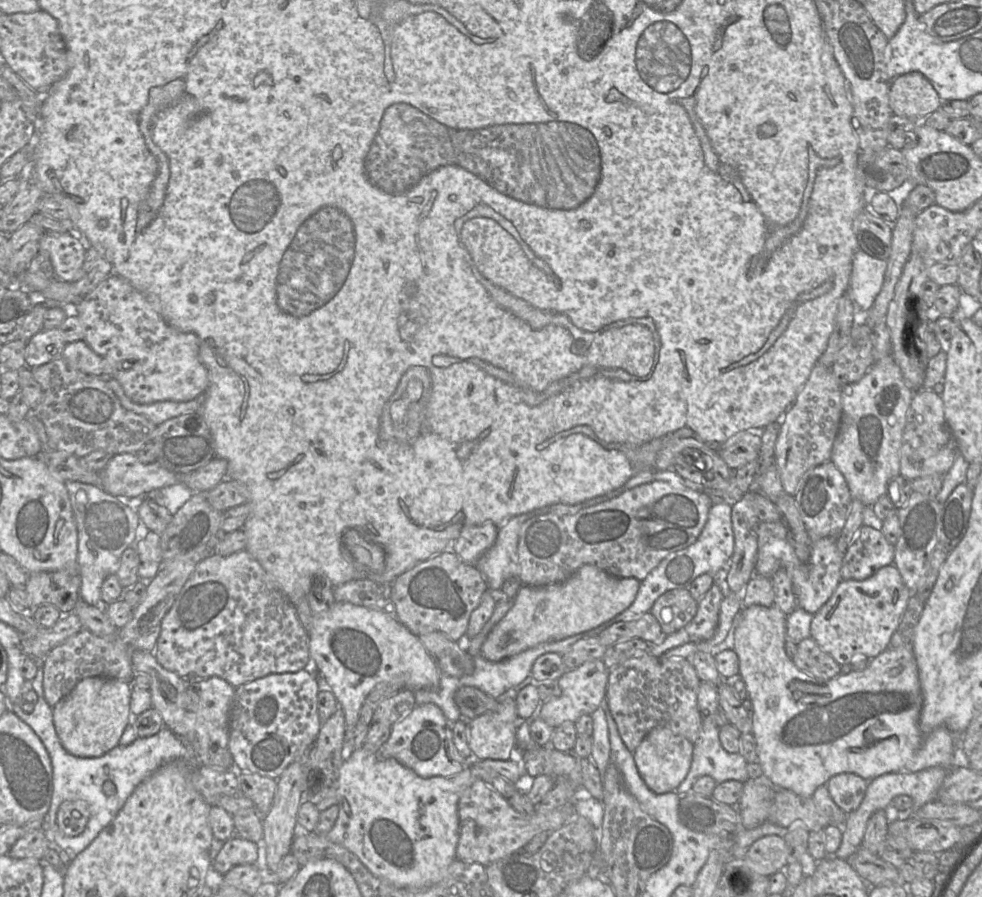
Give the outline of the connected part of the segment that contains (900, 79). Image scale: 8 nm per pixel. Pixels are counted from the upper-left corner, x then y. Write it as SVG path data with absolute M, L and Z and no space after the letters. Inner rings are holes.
M920 72L899 75L891 82L889 106L894 115L922 122L940 108L941 101L931 82Z

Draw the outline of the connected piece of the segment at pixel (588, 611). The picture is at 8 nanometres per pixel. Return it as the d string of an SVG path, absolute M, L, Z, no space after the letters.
M584 564L563 582L545 586L522 585L510 610L493 627L481 646L483 657L499 662L540 643L559 641L587 632L626 610L635 600L640 581L618 578Z

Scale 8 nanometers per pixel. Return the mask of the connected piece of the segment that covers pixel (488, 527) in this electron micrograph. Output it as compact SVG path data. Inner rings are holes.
M493 523L465 526L453 543L453 552L464 563L476 566L478 559L495 543L498 528Z

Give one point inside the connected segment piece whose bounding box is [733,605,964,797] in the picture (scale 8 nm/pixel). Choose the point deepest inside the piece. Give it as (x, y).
(807, 730)

